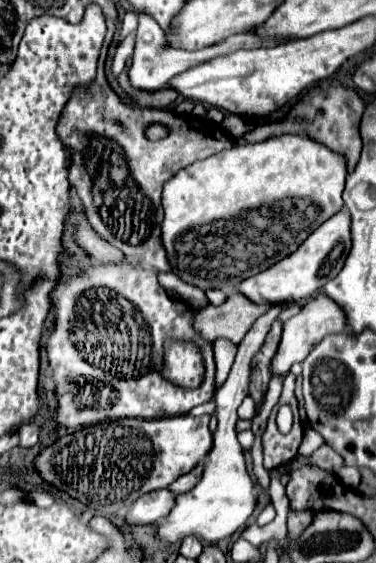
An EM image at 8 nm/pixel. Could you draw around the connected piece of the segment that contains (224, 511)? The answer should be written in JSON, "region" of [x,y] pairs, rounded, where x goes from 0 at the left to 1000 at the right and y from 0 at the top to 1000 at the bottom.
{"region":[[[721,544],[721,551],[699,565],[689,565],[689,572],[678,572],[678,579],[657,590],[657,597],[636,611],[625,647],[609,661],[609,671],[572,700],[572,718],[577,718],[572,739],[582,746],[582,757],[566,767],[566,792],[561,792],[556,806],[545,810],[540,845],[519,867],[508,867],[492,877],[476,877],[465,885],[465,899],[455,902],[455,909],[412,931],[412,948],[428,963],[465,966],[465,963],[487,959],[492,952],[524,952],[556,966],[577,966],[582,959],[614,956],[614,948],[630,945],[636,938],[646,938],[657,920],[673,913],[673,906],[678,906],[678,877],[673,877],[678,860],[673,860],[673,853],[652,831],[652,817],[641,806],[646,796],[630,785],[625,750],[636,746],[630,725],[646,714],[646,707],[657,703],[657,664],[668,661],[668,650],[662,650],[668,629],[678,629],[678,622],[689,622],[699,597],[710,597],[710,586],[721,583],[721,575],[742,554],[747,554],[747,544]]]}

